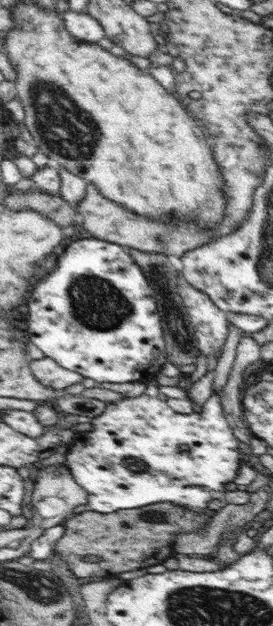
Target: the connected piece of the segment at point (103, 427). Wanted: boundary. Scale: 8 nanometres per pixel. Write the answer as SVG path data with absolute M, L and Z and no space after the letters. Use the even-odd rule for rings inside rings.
M149 379L146 384L144 394L137 397L126 398L115 403L107 403L106 410L100 416L92 419L92 430L88 432L79 432L69 446L66 455L65 466L70 470L74 480L87 492L87 503L91 511L108 514L116 512L116 510L124 510L124 508L140 508L146 504L154 504L156 502L164 503L164 500L172 504L180 504L180 507L186 507L190 511L212 511L208 508L208 504L212 500L222 500L223 494L227 491L224 485L233 482L238 474L238 469L243 464L240 460L240 452L238 451L239 440L234 436L233 430L230 428L226 417L224 417L224 409L220 403L221 394L212 393L211 397L203 404L203 410L199 413L180 414L176 412L168 403L158 398L158 383L154 379ZM180 444L187 444L188 451L182 451Z

